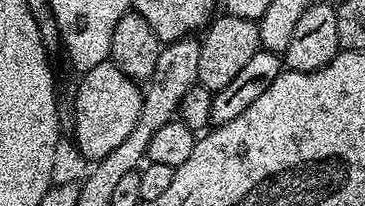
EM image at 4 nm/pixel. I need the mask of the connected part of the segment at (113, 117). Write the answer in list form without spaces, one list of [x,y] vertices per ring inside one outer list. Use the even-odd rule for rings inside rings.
[[[110,60],[86,70],[80,77],[83,78],[78,78],[77,81],[79,90],[76,97],[73,138],[80,155],[94,163],[121,147],[121,143],[125,143],[129,136],[129,131],[137,127],[141,115],[143,89],[140,82],[125,75],[125,71],[112,65]]]

